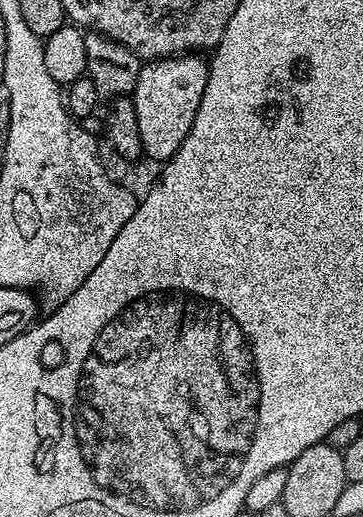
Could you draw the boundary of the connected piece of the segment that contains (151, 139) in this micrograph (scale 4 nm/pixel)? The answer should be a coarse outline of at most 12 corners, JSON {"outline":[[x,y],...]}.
{"outline":[[208,59],[147,60],[133,91],[144,155],[172,158],[205,96]]}

